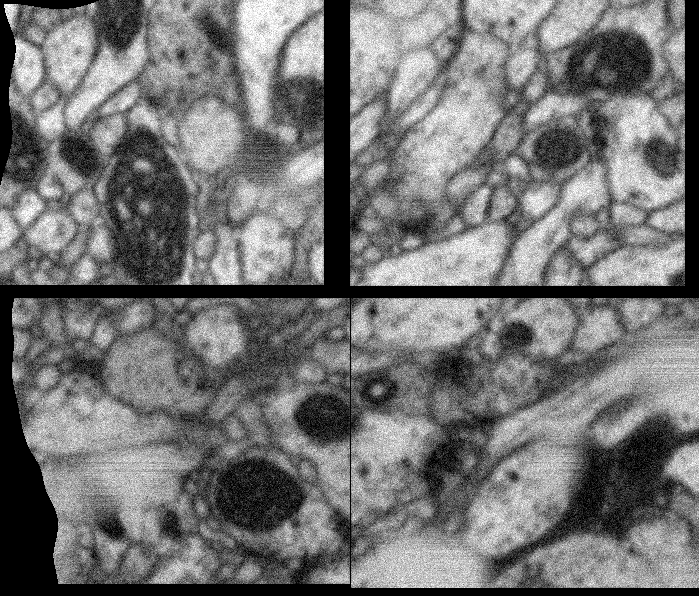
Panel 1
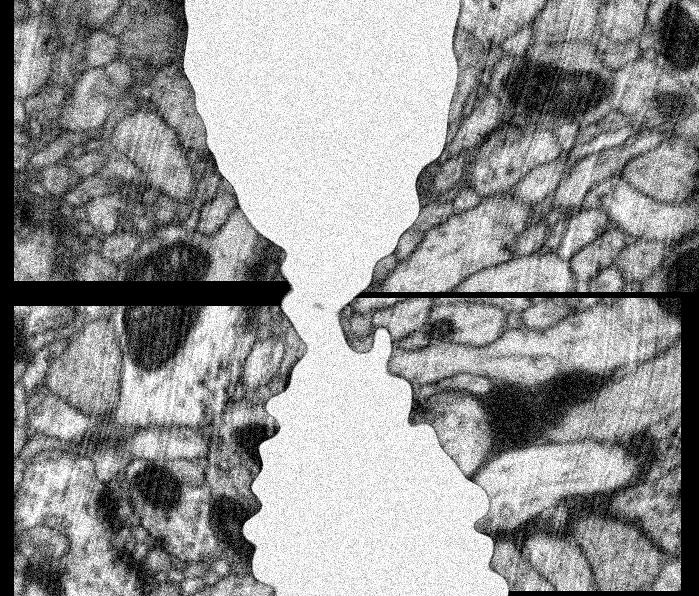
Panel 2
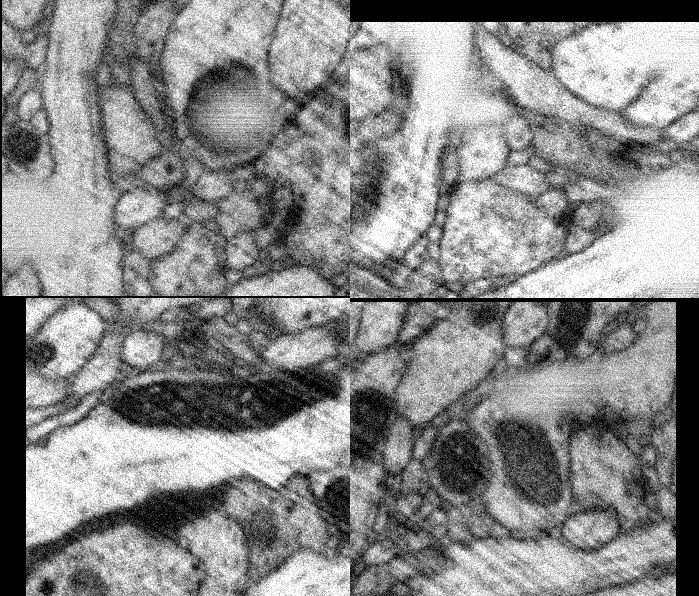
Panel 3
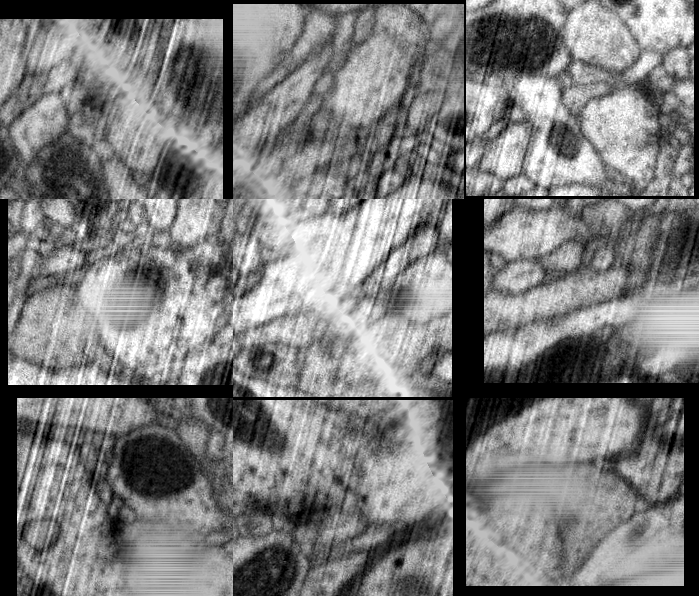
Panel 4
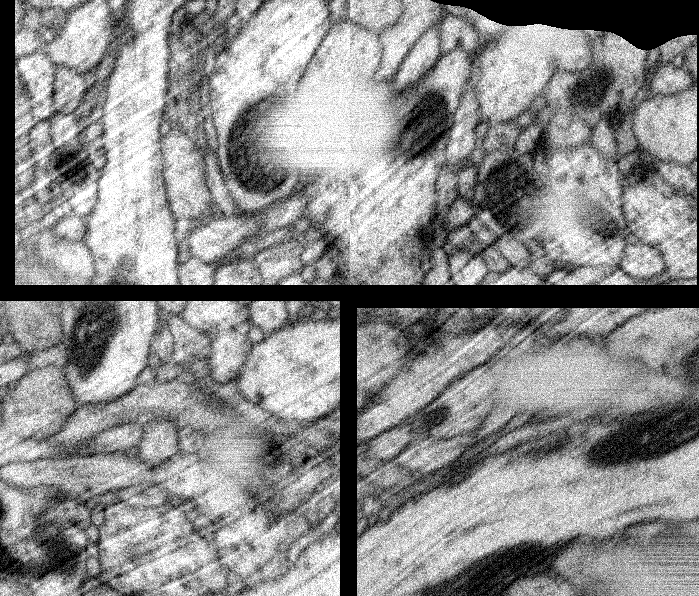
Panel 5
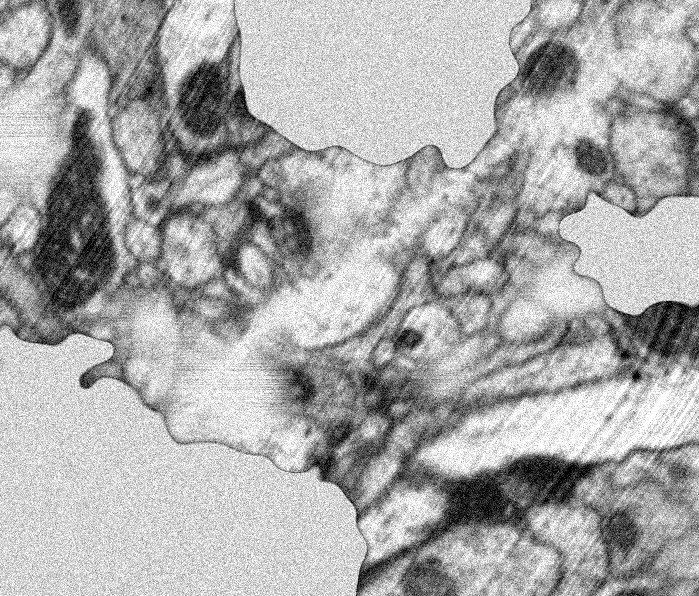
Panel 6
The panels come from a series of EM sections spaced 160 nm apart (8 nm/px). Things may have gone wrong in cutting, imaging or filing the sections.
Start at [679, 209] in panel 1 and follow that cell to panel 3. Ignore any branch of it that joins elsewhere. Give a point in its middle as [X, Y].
[587, 531]

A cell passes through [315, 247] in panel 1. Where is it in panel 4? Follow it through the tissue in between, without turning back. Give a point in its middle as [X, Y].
[245, 252]

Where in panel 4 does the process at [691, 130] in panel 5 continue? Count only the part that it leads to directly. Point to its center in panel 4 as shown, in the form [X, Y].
[592, 35]

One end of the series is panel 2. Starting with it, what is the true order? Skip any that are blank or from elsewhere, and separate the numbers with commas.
2, 4, 1, 6, 5, 3

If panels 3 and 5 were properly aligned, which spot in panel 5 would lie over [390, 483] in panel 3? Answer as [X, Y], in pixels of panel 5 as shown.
[440, 204]

